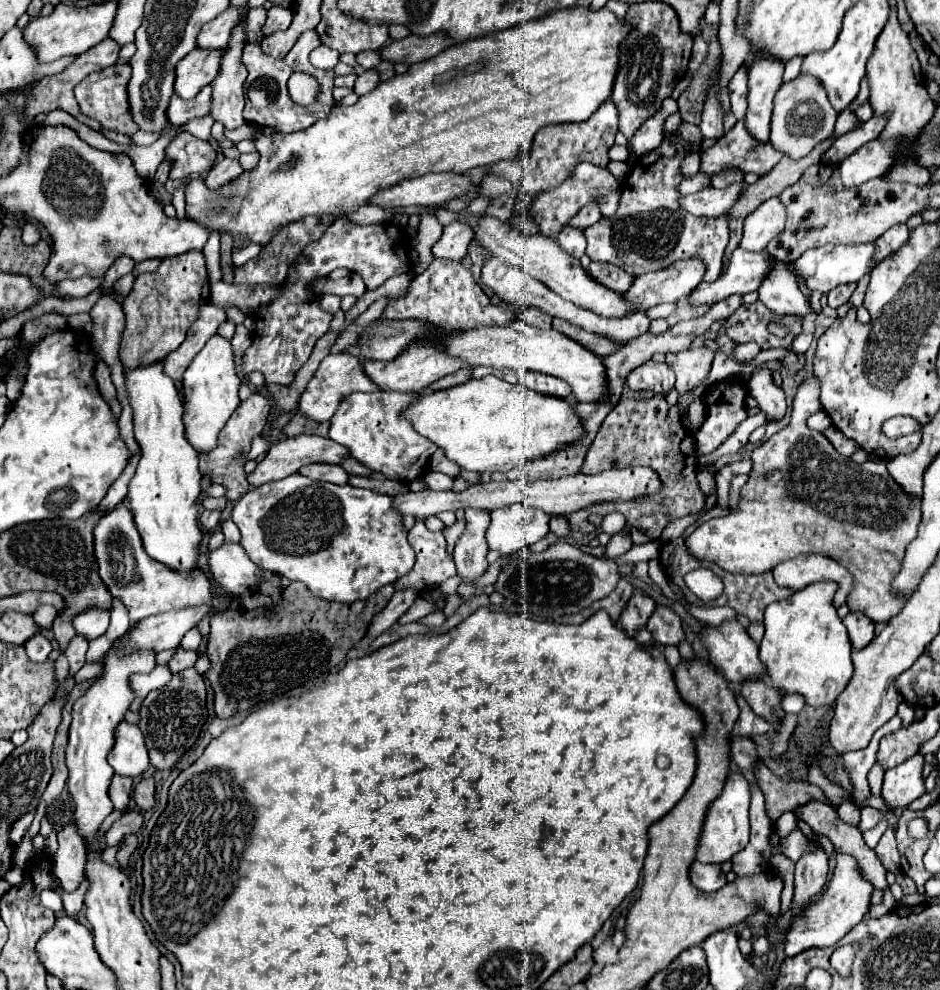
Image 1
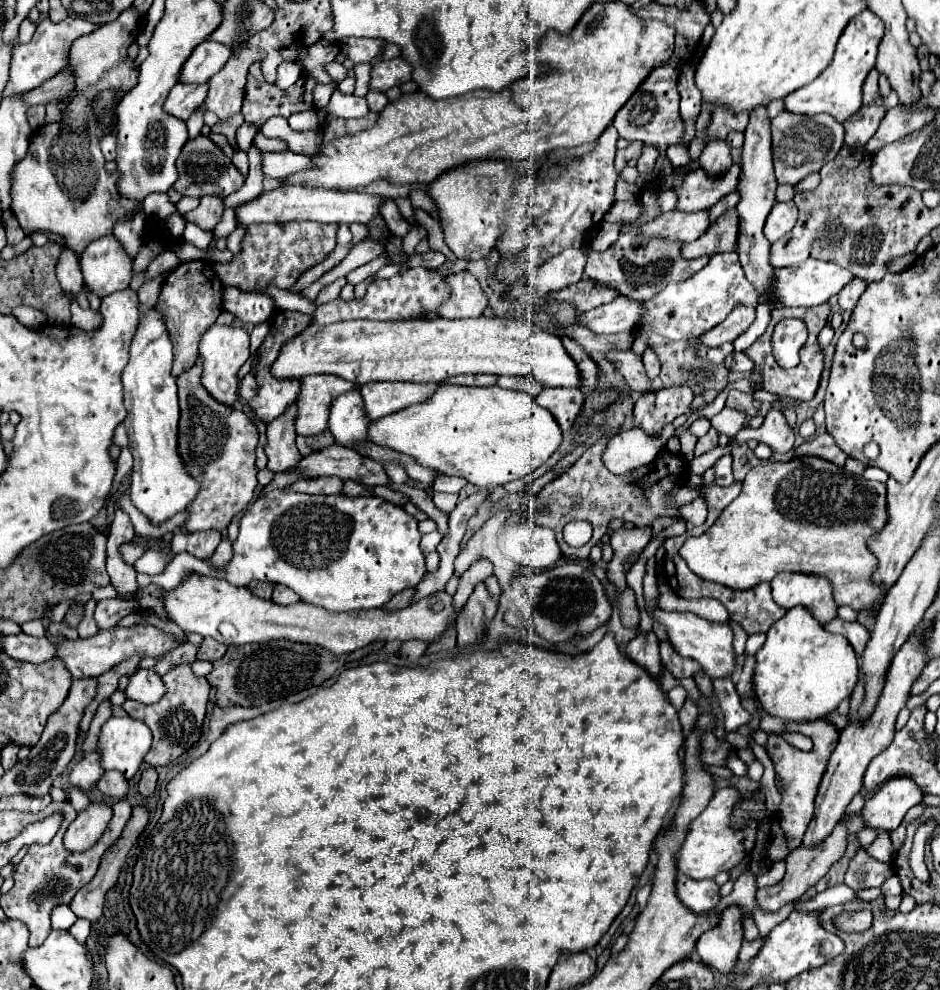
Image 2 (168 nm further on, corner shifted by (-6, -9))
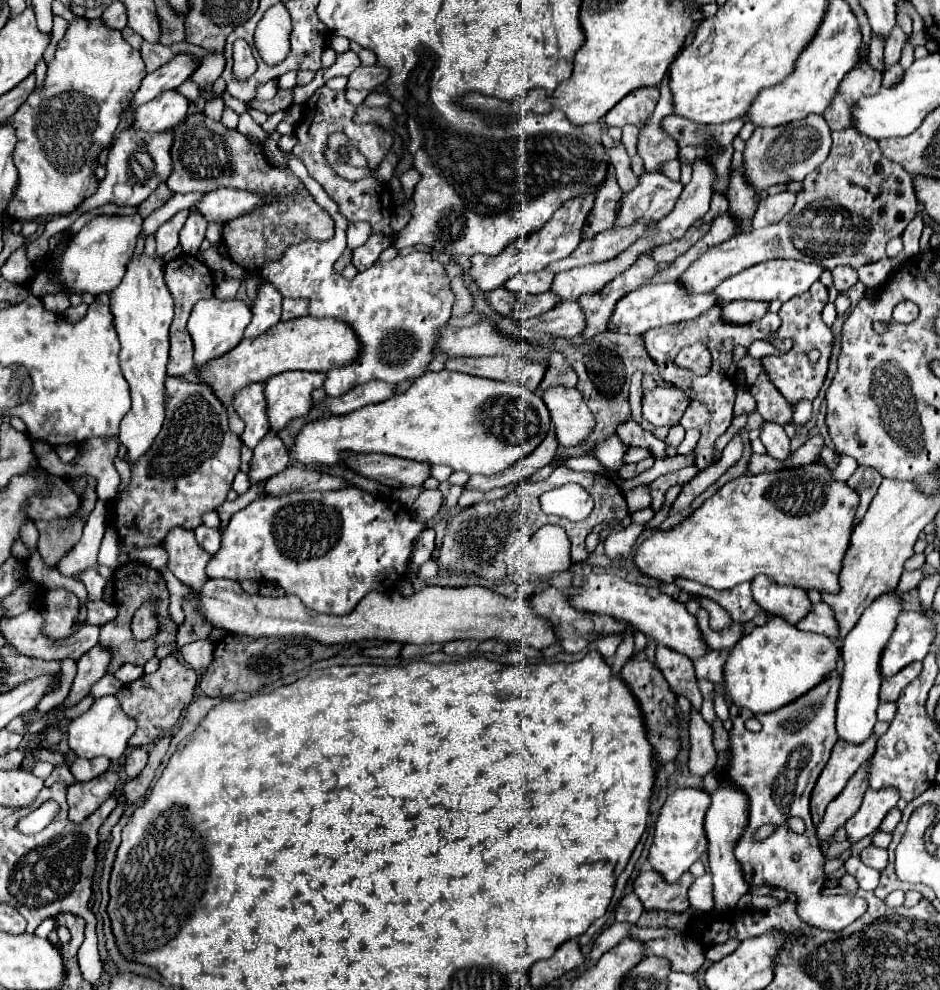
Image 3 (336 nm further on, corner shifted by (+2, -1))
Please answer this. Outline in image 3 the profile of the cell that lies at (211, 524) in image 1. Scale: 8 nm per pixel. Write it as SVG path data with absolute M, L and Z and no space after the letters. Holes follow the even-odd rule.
M200 525L194 529L196 533L196 541L200 543L200 547L208 553L216 553L216 549L220 547L220 531L216 529L210 529L206 525Z

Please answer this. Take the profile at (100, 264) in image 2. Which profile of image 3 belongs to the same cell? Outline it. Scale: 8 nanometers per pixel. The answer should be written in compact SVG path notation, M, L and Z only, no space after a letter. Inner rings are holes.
M140 215L94 217L68 241L66 251L58 259L52 259L48 269L56 269L62 281L66 283L66 287L74 291L80 291L80 293L86 291L92 295L114 291L126 273L128 261L132 259L132 253L136 249L136 235L140 235L140 229L142 229Z

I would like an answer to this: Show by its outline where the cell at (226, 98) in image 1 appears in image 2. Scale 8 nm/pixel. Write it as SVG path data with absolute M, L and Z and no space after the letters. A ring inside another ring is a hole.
M262 133L254 136L253 143L264 152L280 152L288 149L285 142L266 138Z

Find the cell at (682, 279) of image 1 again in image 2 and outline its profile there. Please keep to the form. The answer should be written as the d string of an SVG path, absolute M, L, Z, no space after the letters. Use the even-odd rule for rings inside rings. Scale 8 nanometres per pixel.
M616 297L614 301L580 313L576 323L594 333L620 333L632 331L642 317L642 303L634 303L628 297Z

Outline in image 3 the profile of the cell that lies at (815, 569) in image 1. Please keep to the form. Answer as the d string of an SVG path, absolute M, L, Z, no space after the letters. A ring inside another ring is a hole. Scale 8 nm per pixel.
M756 575L752 581L754 601L770 615L782 615L790 623L798 623L810 613L810 597L806 589L780 585L768 575Z

